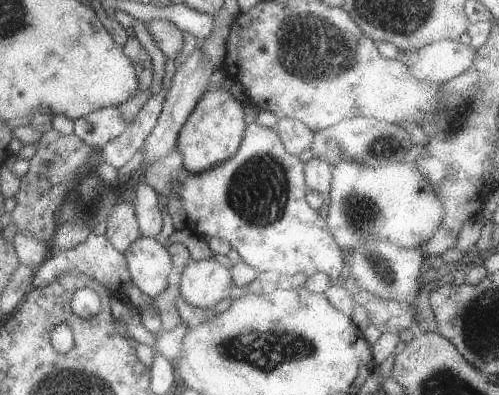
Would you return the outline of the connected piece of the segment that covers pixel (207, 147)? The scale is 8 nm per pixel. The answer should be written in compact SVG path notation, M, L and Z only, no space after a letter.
M212 85L197 103L197 107L183 126L178 137L178 147L183 157L183 167L196 174L218 166L236 154L246 135L245 107L236 90Z

